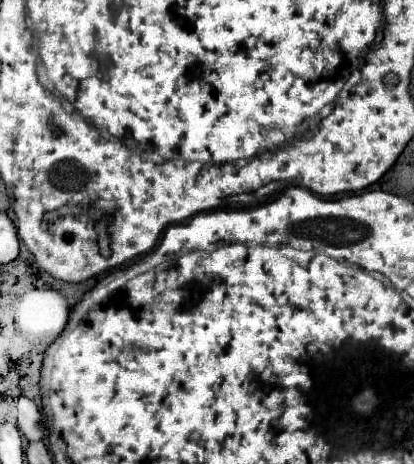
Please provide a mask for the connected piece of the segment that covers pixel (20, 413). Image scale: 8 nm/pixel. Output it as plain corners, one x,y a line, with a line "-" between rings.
25,396
17,400
17,428
29,442
43,440
45,436
45,426
37,404

